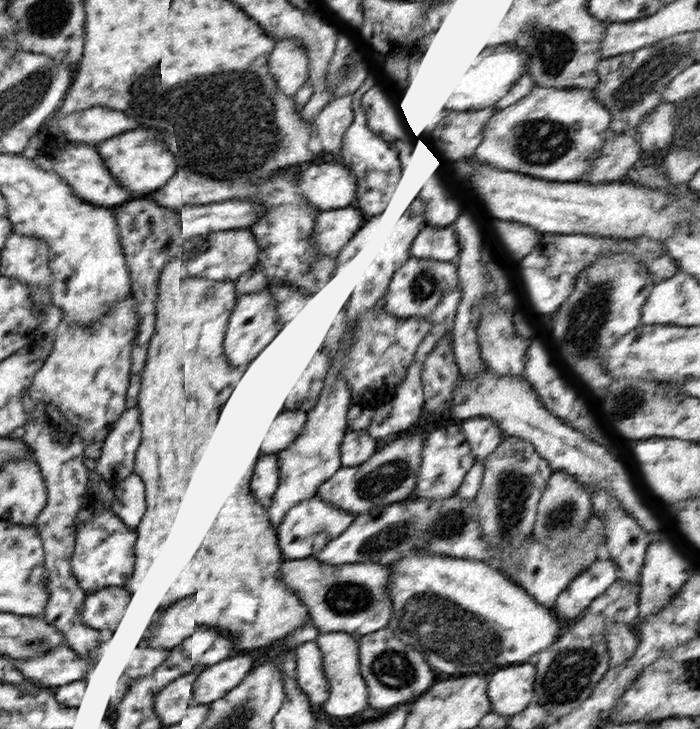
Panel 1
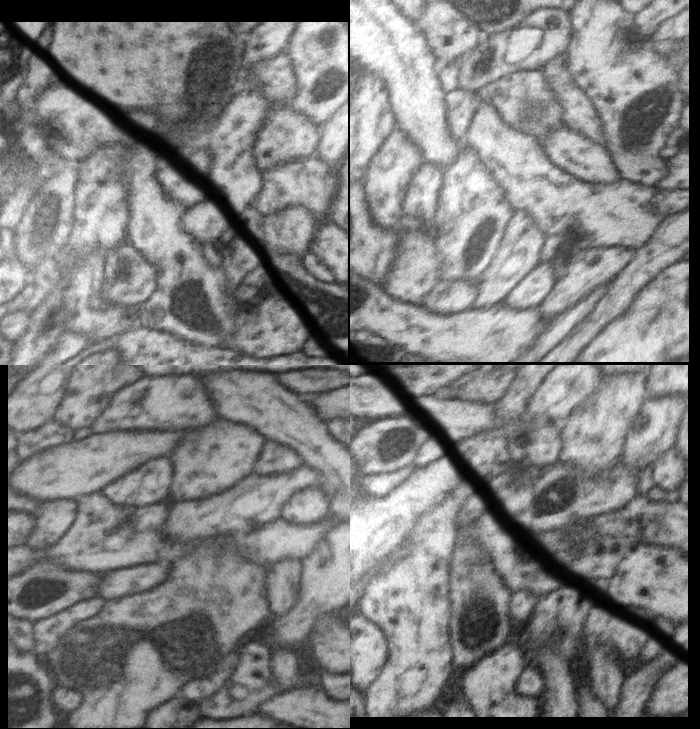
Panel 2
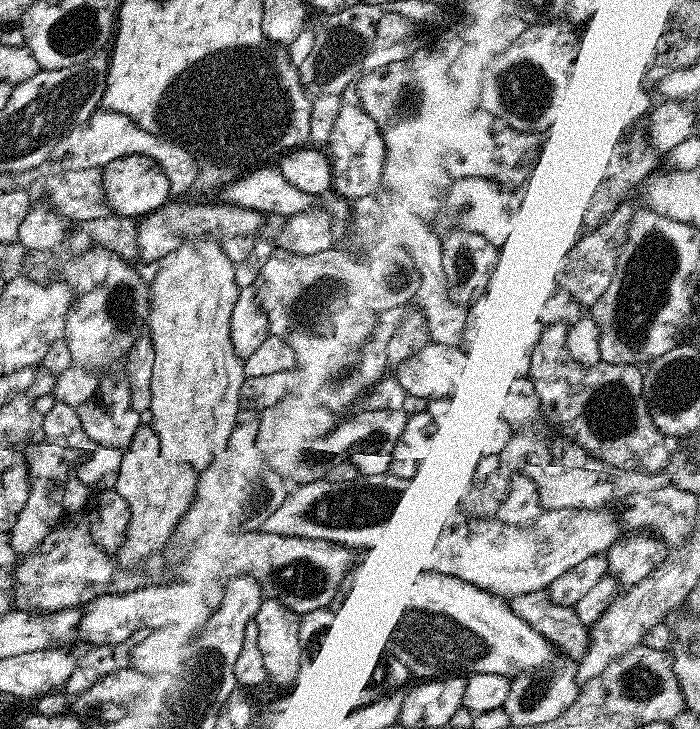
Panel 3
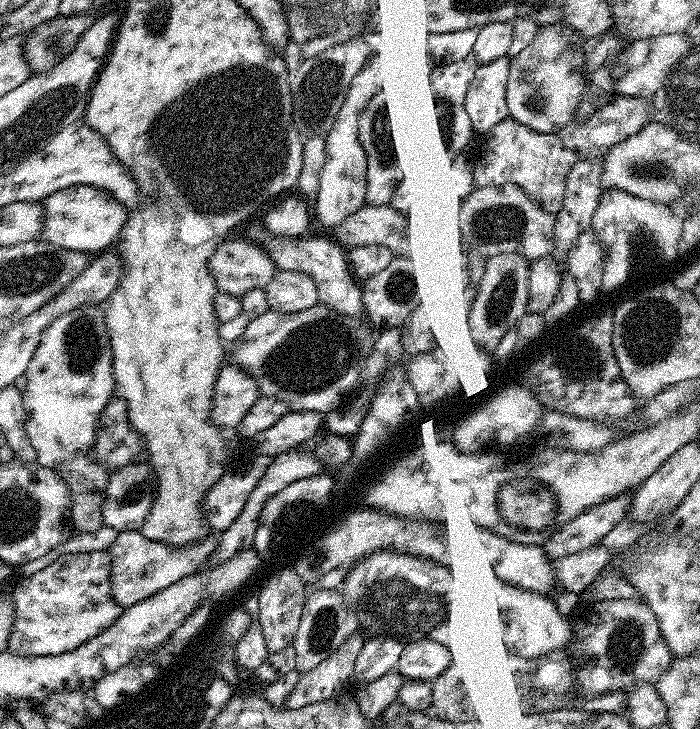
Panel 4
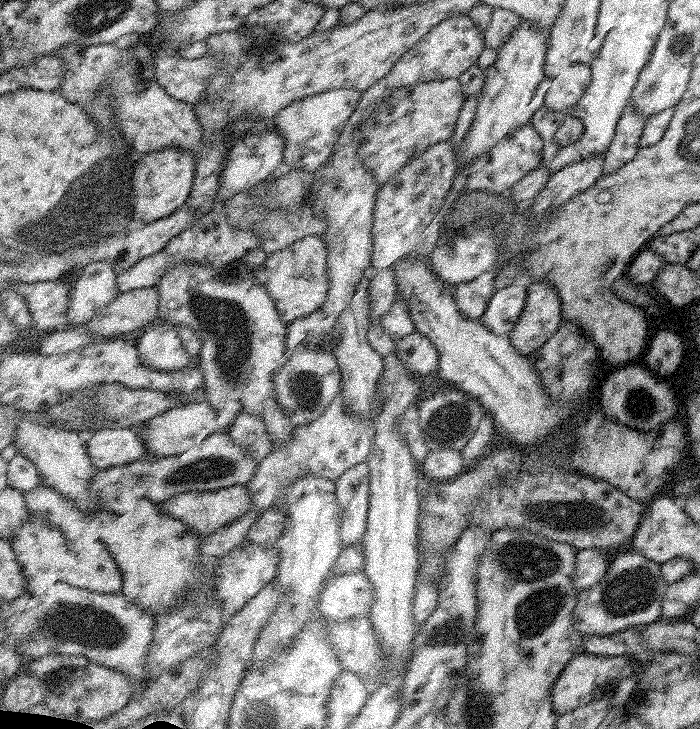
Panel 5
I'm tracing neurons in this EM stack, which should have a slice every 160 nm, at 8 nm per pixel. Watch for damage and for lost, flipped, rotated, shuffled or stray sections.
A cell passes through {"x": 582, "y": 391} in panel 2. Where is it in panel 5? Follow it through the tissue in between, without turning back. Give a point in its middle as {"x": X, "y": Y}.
{"x": 344, "y": 594}

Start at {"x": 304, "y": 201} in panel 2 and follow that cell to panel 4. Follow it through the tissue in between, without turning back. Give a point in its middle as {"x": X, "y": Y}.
{"x": 269, "y": 13}

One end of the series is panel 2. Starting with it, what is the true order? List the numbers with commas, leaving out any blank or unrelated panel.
2, 5, 1, 3, 4

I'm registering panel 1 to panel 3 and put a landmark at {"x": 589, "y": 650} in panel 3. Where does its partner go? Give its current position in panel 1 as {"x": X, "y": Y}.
{"x": 624, "y": 637}

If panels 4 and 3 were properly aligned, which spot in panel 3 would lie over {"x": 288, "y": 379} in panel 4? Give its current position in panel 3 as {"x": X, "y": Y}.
{"x": 283, "y": 329}

